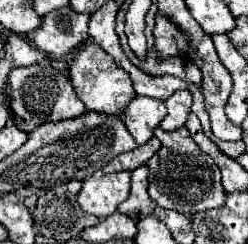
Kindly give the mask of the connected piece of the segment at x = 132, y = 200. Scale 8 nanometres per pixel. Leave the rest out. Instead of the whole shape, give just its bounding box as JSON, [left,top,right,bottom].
[117,166,163,220]

